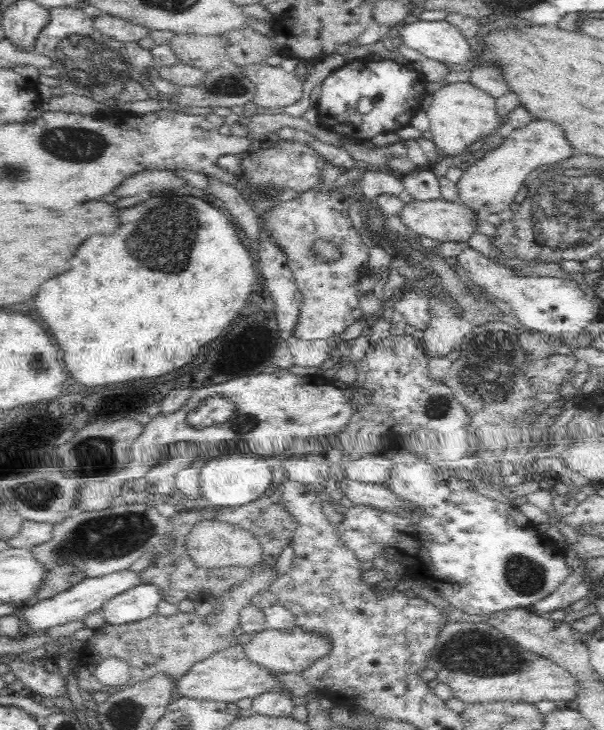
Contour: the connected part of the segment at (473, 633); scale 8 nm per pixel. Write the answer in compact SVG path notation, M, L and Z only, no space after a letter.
M452 622L440 632L426 669L436 672L436 680L446 684L453 698L464 704L510 701L572 701L578 696L578 683L562 667L532 652L523 650L493 626L484 622Z

